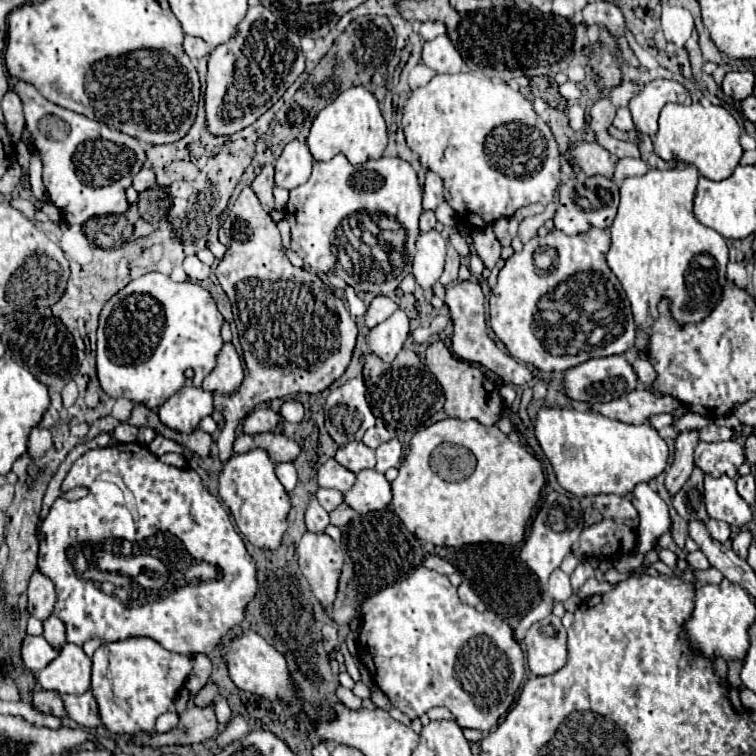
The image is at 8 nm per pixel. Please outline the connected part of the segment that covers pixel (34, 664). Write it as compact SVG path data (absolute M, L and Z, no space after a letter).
M26 635L22 641L22 661L30 671L40 671L58 657L60 649L52 647L44 635Z

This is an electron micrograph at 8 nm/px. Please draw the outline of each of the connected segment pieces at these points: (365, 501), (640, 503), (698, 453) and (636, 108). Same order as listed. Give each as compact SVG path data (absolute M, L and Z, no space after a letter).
M364 469L356 475L356 483L344 493L344 503L356 513L370 513L384 509L392 499L390 483L382 473Z
M638 483L630 493L630 501L640 513L636 551L648 553L658 541L658 537L670 529L668 505L648 483Z
M700 441L694 451L694 465L712 477L726 474L735 479L740 465L744 463L744 451L736 441L706 443Z
M656 79L644 85L642 93L638 93L630 101L630 113L634 125L640 133L654 135L658 131L658 115L666 103L686 103L688 91L674 79Z

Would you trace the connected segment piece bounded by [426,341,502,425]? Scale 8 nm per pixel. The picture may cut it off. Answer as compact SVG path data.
M436 341L428 347L426 365L436 375L438 383L442 385L442 389L446 393L444 411L448 417L478 419L478 423L482 423L482 425L496 425L498 415L502 411L502 399L500 399L500 393L496 391L496 387L484 377L484 373L476 365L470 365L470 363L454 357L442 341Z

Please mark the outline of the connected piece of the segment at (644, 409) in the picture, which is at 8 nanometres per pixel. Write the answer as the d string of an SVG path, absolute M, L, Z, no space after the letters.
M632 391L610 403L596 403L590 407L592 411L622 423L646 423L650 415L672 413L676 407L680 407L680 401L670 395L656 395L652 391Z

